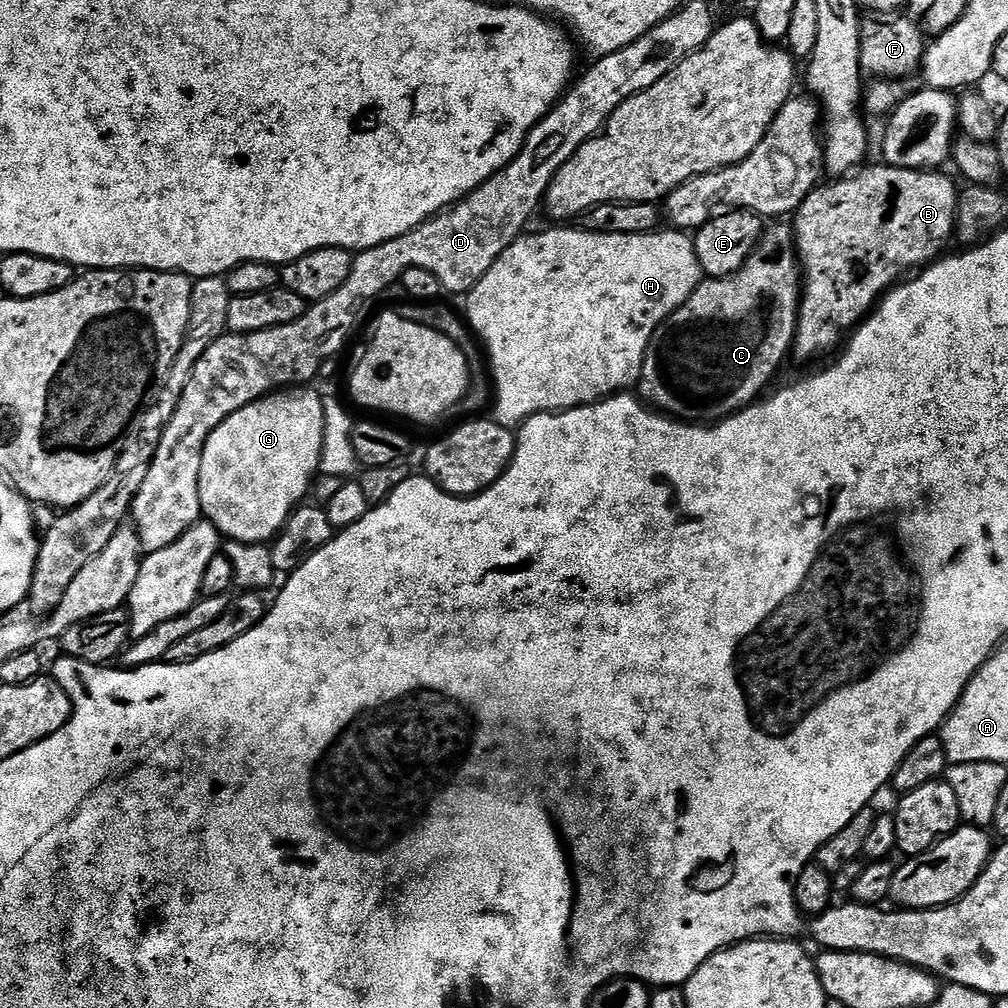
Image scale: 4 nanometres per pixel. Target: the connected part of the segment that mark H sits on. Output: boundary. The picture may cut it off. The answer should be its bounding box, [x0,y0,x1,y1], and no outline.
[466,226,702,429]

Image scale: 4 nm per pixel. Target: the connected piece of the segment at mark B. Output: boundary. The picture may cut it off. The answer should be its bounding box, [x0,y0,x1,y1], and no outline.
[791,162,958,360]

